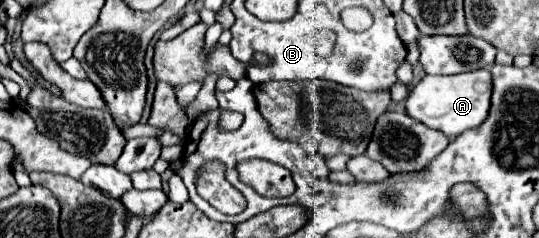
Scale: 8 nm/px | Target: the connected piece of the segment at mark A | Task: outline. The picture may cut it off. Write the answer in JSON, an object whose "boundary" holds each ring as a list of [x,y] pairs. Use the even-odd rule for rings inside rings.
{"boundary":[[[473,70],[465,74],[453,76],[423,76],[405,98],[405,112],[423,122],[425,126],[443,132],[447,138],[455,138],[461,132],[479,126],[487,112],[491,100],[491,72],[489,70]]]}

